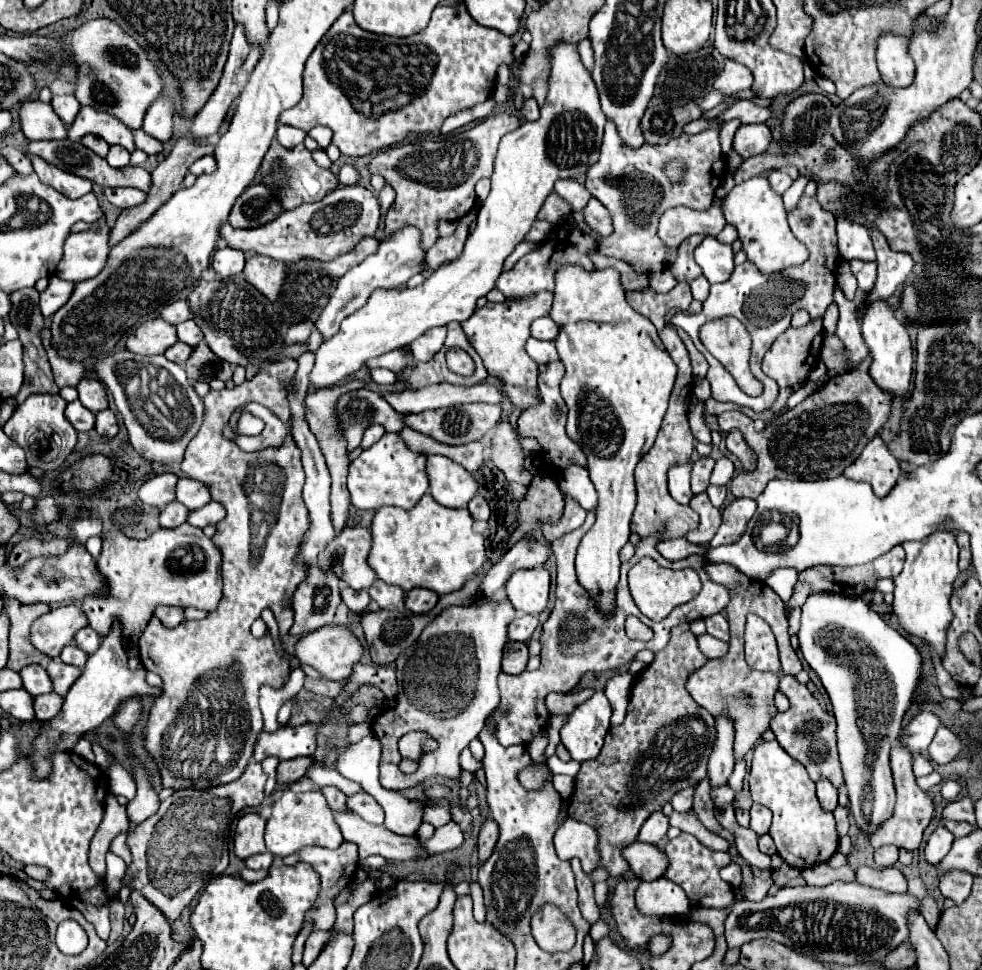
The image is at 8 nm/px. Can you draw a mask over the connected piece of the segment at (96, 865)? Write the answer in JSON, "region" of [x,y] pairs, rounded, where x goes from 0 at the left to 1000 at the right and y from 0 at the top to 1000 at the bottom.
{"region":[[[112,818],[107,824],[107,841],[93,866],[91,872],[91,893],[99,903],[107,903],[107,880],[113,866],[131,854],[128,831],[119,829],[117,821]]]}

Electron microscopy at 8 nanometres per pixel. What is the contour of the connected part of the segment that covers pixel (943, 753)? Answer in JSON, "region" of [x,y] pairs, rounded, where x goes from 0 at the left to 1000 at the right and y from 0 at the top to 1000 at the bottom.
{"region":[[[956,748],[950,765],[946,767],[946,779],[954,788],[966,788],[981,775],[981,769],[983,767],[977,757],[973,757],[962,748]]]}

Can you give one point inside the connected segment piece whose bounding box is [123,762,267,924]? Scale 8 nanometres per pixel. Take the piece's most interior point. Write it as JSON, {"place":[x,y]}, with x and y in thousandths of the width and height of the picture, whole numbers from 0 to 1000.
{"place":[180,877]}

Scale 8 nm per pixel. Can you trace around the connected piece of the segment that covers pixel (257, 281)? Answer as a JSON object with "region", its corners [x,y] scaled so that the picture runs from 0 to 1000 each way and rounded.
{"region":[[[258,264],[249,272],[249,289],[266,299],[276,311],[280,311],[288,301],[288,291],[292,285],[292,274],[286,268],[278,268],[272,264]]]}

